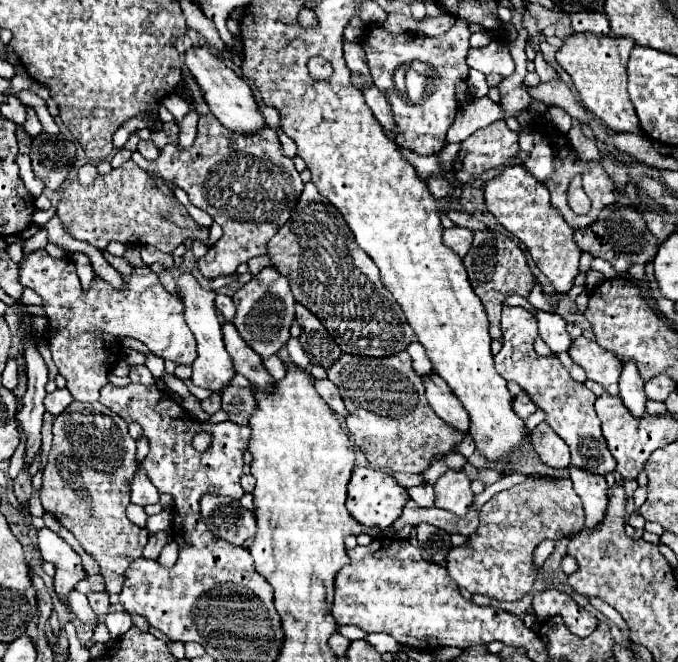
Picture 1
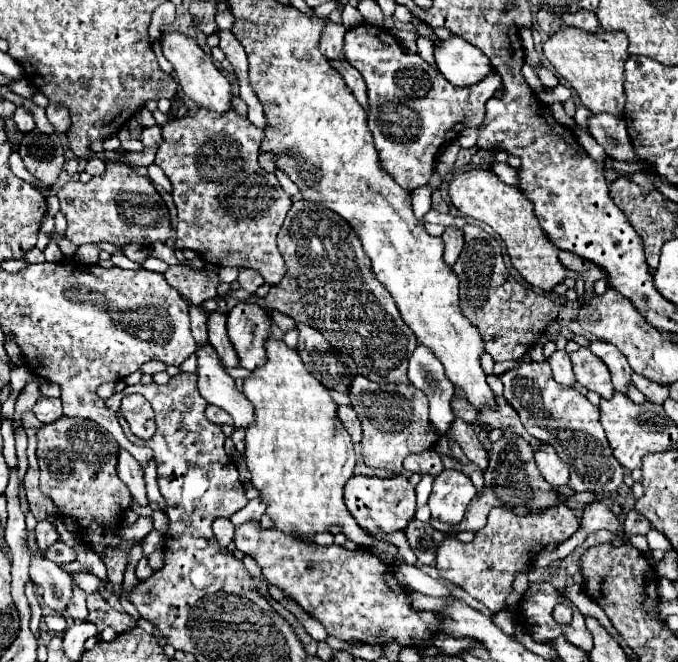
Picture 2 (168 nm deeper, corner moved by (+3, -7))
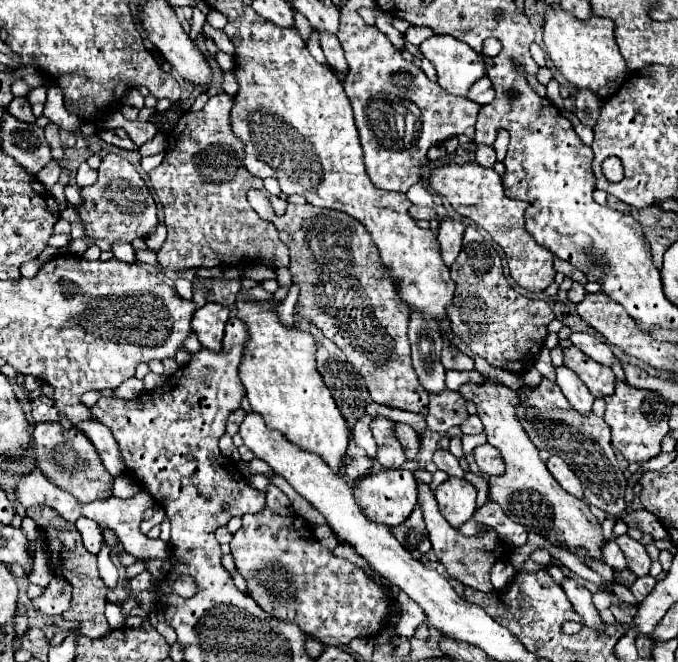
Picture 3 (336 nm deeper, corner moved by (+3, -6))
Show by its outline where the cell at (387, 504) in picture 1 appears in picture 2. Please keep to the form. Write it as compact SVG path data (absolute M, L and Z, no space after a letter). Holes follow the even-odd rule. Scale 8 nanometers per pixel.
M353 475L345 485L345 505L355 517L357 525L371 533L393 533L403 531L415 515L415 487L409 483L407 475L397 475L389 479Z

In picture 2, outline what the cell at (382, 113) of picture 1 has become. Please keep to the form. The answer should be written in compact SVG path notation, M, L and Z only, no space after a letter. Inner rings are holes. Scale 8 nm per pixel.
M329 61L329 63L345 79L347 87L351 89L351 93L355 95L355 99L361 103L361 107L367 107L367 87L365 87L363 77L347 61Z

